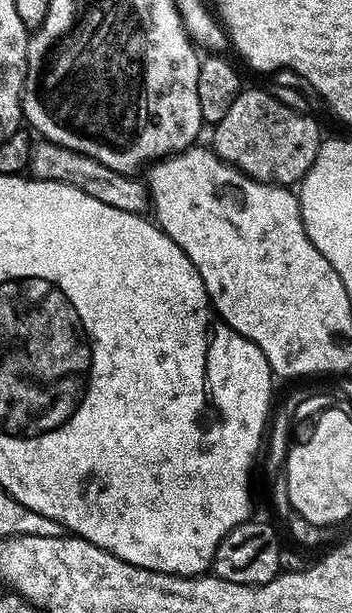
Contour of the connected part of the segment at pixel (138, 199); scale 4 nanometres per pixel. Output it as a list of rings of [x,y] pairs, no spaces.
[[[41,138],[39,141],[33,142],[27,170],[34,179],[74,185],[74,189],[82,189],[82,193],[94,197],[94,201],[102,201],[102,205],[122,209],[122,213],[144,215],[150,207],[148,186],[141,180],[139,183],[135,174],[124,175],[121,171],[115,171],[102,165],[102,161],[94,161],[94,157],[86,157],[86,153],[71,151],[62,145],[52,143],[49,139]]]

